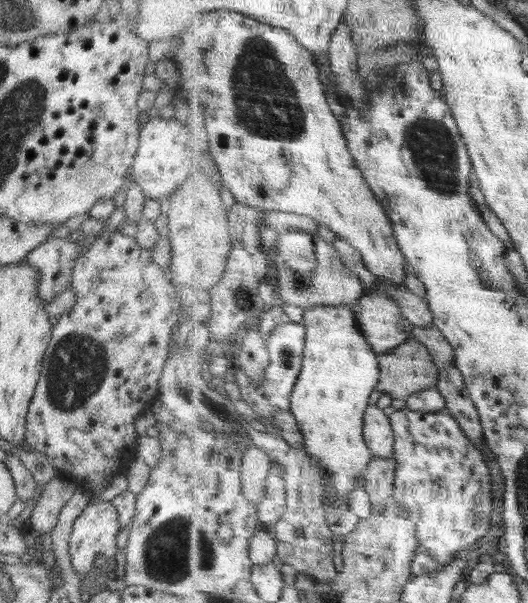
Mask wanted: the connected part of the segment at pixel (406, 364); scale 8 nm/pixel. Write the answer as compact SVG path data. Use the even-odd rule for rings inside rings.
M411 338L394 351L379 355L383 376L379 384L382 393L391 395L391 398L408 400L417 392L436 387L439 383L441 369L436 364L431 350L418 338Z

